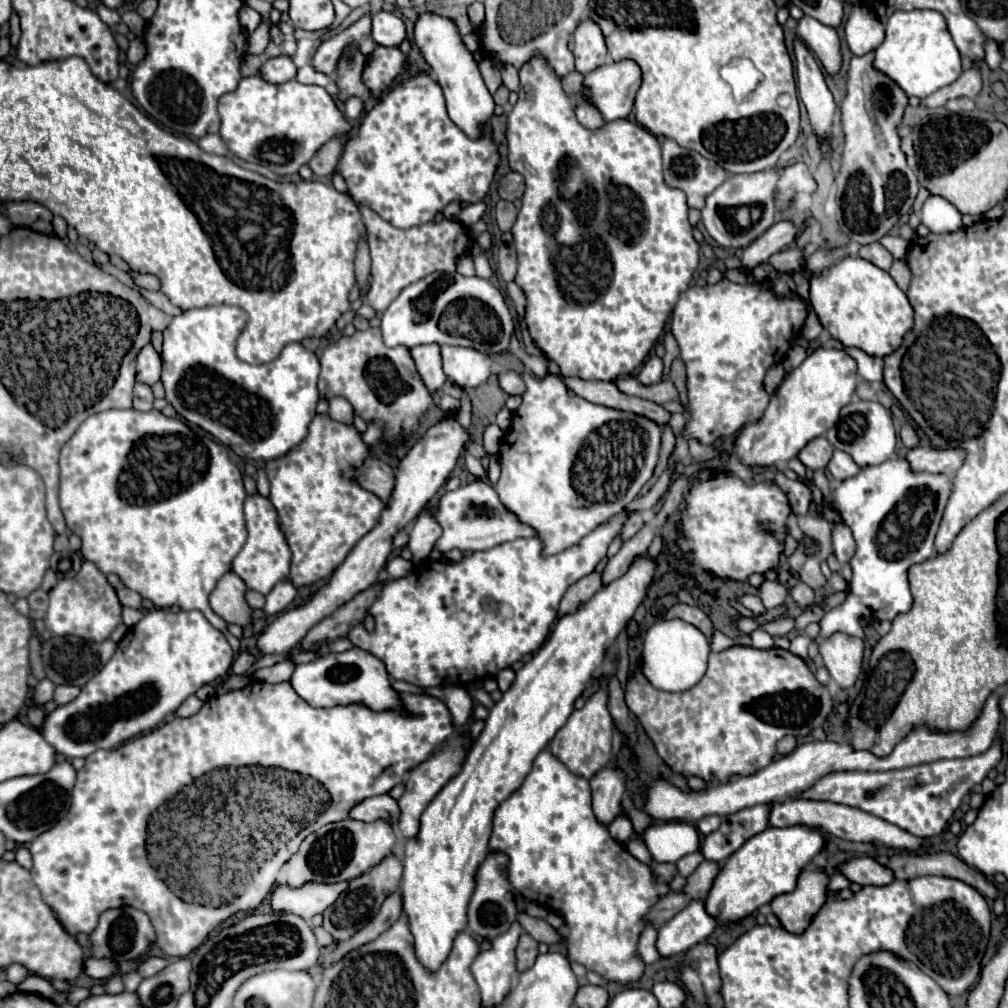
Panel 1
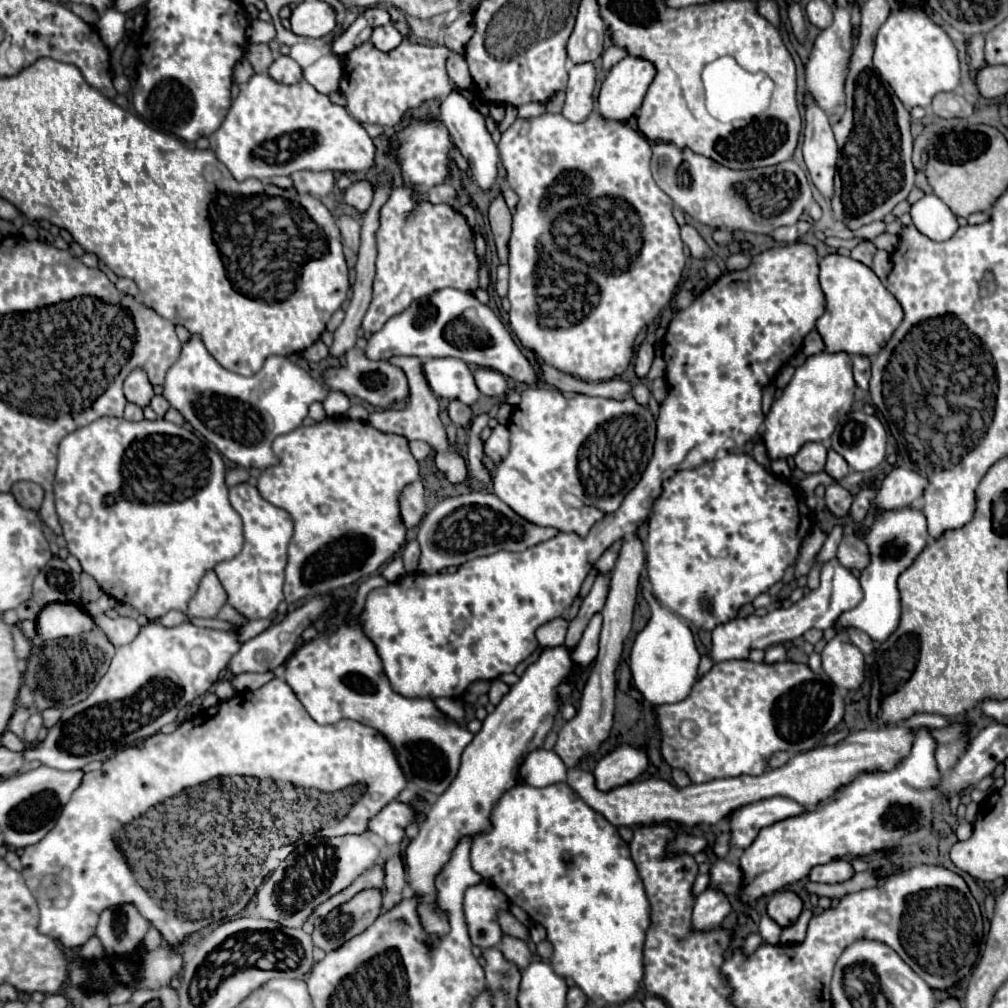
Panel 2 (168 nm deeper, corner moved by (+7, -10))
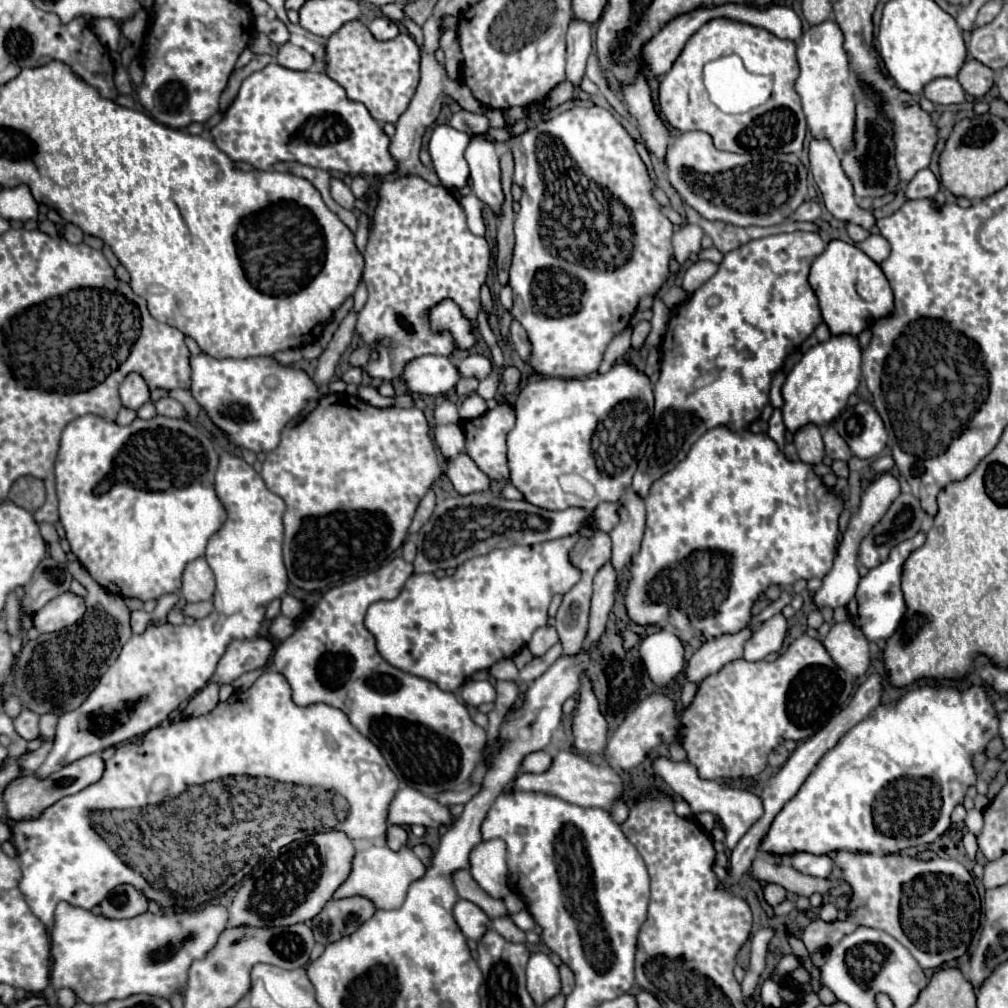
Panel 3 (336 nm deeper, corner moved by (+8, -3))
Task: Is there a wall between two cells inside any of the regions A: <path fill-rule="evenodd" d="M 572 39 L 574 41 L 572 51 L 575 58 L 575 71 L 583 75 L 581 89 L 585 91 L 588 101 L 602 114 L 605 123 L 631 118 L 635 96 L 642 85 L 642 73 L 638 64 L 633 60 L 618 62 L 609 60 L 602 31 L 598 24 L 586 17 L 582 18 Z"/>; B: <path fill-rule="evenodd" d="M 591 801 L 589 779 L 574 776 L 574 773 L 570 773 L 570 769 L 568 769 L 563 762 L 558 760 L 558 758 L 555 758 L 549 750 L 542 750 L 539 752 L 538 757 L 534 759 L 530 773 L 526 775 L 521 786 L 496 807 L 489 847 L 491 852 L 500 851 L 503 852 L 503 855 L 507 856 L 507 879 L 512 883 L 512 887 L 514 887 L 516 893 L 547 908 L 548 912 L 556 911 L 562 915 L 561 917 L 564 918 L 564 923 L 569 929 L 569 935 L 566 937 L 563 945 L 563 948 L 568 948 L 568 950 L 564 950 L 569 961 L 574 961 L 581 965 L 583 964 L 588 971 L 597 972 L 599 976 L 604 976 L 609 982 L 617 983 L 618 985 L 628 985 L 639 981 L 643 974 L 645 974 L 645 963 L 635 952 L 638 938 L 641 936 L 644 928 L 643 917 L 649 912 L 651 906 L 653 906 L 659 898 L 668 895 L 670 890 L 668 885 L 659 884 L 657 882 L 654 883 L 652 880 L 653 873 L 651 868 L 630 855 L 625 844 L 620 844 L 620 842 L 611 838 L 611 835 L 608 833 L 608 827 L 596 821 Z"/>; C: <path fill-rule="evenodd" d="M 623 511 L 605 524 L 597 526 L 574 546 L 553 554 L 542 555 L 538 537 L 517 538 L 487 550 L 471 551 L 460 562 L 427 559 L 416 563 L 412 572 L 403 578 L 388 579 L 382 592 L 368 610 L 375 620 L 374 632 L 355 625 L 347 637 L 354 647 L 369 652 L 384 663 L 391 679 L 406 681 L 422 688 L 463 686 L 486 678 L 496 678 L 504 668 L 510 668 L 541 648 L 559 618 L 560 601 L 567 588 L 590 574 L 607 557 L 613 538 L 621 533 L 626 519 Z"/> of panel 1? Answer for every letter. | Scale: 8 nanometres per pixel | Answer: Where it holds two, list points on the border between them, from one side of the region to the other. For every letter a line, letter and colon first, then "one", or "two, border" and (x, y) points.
A: two, border (608, 59), (602, 65), (583, 75)
B: one
C: one

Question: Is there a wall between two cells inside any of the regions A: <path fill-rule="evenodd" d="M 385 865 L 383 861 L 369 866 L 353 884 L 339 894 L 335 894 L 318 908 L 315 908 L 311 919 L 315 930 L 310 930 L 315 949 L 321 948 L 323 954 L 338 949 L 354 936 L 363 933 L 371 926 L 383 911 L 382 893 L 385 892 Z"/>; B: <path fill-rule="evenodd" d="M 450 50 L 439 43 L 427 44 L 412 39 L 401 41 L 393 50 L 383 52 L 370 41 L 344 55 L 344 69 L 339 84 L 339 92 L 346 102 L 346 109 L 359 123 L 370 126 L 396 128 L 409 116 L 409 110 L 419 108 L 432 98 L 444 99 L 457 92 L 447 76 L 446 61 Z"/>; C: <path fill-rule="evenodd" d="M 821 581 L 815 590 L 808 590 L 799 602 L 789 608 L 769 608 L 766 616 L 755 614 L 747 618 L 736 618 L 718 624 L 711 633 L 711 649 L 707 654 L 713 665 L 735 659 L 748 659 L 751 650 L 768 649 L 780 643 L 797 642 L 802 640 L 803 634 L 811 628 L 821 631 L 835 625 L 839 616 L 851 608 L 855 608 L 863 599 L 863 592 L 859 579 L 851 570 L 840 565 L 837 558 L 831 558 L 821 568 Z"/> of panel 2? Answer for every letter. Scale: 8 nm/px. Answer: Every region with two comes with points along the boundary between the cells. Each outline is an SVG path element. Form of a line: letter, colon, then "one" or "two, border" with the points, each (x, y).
A: two, border (382, 892), (374, 887), (362, 889), (347, 901), (344, 901), (312, 922)
B: one
C: one

